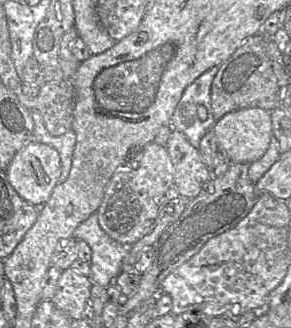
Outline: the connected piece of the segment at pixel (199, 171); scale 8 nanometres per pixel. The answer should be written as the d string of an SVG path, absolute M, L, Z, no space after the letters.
M173 129L165 147L172 164L173 186L179 195L193 199L212 178L212 171L182 132Z

